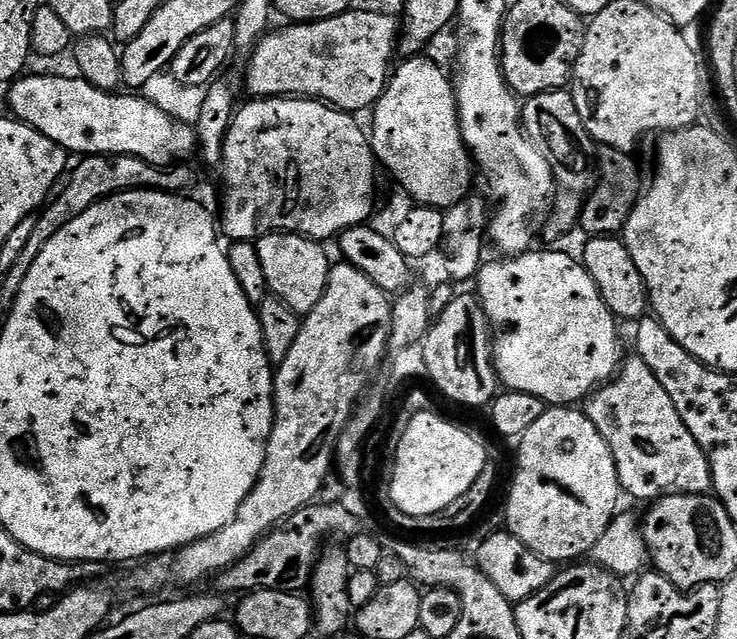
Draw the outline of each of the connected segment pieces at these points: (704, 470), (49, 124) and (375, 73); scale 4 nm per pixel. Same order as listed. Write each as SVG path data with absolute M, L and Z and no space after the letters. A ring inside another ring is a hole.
M629 356L616 375L599 385L582 404L584 415L594 422L598 434L606 438L606 446L614 454L621 489L634 499L647 502L674 492L711 493L712 468L708 465L708 455L694 442L694 434L686 430L686 422L678 418L678 410L674 410L670 394L662 390L662 382L654 378L654 370L640 356Z
M72 76L19 77L7 89L11 115L46 134L50 142L58 142L69 154L85 156L137 156L157 166L167 165L175 156L184 156L197 147L196 130L184 124L158 106L145 100L143 95L120 96L103 92L83 78Z
M356 11L325 20L292 22L289 28L265 34L249 55L249 97L315 98L341 112L367 113L388 87L394 68L392 55L398 52L398 20L384 12Z

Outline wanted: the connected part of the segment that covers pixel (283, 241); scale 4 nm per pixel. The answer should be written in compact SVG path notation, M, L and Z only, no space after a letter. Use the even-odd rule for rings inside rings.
M273 232L270 236L261 236L256 249L258 258L262 258L262 271L266 274L269 293L286 302L286 306L295 312L312 312L328 288L330 263L324 248L323 243L294 232Z

